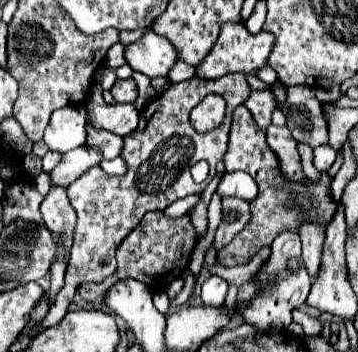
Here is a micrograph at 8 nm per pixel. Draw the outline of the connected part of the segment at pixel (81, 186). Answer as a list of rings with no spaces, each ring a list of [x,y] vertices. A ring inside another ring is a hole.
[[[239,73],[223,75],[219,79],[193,77],[189,81],[171,85],[139,111],[139,127],[133,133],[123,137],[125,145],[121,151],[121,159],[127,165],[125,175],[121,177],[107,175],[101,169],[101,165],[93,165],[89,167],[89,171],[85,171],[79,179],[75,179],[67,187],[69,201],[77,211],[75,243],[73,243],[71,259],[65,273],[65,285],[59,291],[55,305],[51,305],[45,321],[39,325],[37,331],[53,327],[55,323],[59,323],[59,319],[65,317],[79,283],[83,281],[101,283],[105,277],[117,271],[115,251],[123,243],[123,239],[141,223],[147,211],[165,209],[173,201],[187,195],[201,193],[209,185],[209,181],[215,177],[215,165],[219,159],[223,159],[225,145],[229,143],[229,127],[231,127],[233,111],[237,105],[247,101],[249,95],[251,95],[251,87],[245,75],[239,75]],[[207,93],[219,93],[225,97],[227,115],[215,131],[209,131],[207,135],[199,135],[189,125],[189,113],[197,103],[203,101]],[[199,159],[205,159],[211,167],[209,177],[203,183],[195,183],[189,171]]]

